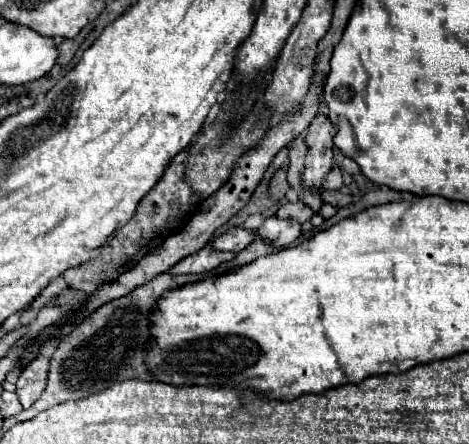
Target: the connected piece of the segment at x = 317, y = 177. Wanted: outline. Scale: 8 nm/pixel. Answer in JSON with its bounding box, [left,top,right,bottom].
[303,113,335,193]

